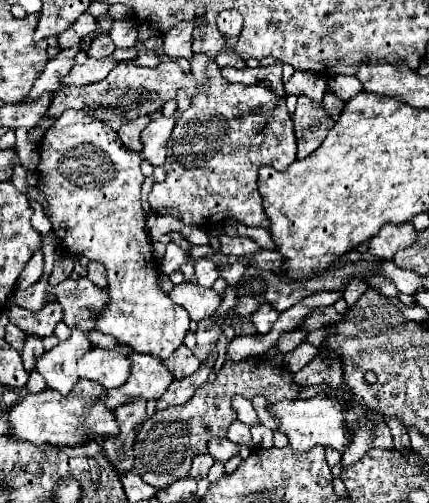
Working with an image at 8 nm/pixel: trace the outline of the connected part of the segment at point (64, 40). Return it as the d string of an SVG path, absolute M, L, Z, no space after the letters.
M67 29L65 33L61 33L61 35L57 37L57 45L59 45L59 49L73 47L73 45L77 45L77 41L79 41L79 35L77 35L73 29Z

